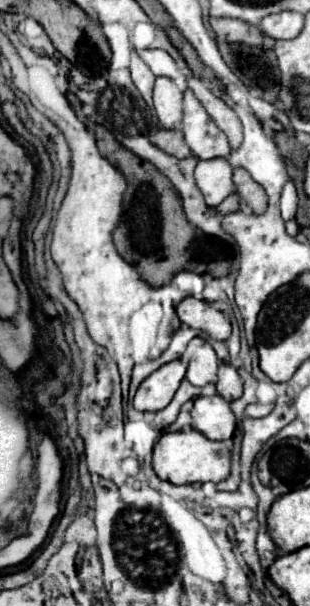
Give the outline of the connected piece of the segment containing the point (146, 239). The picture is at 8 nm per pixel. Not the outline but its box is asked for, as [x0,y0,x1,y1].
[97,127,195,287]

